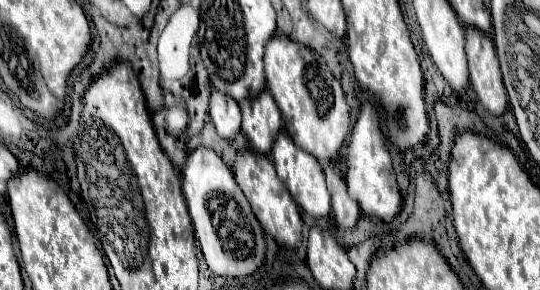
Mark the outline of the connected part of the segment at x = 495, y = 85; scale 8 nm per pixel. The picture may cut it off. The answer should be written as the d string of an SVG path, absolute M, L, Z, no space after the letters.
M467 28L467 46L469 58L469 74L473 90L479 96L479 102L485 106L487 112L501 116L507 108L507 92L495 52L493 38L479 28Z

